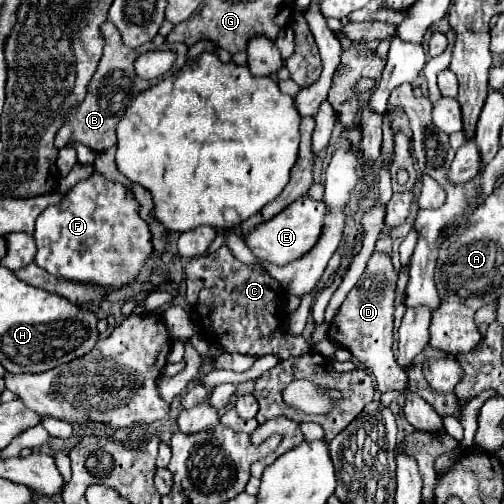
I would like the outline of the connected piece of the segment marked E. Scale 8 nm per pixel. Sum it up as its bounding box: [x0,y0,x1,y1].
[245,196,325,266]

